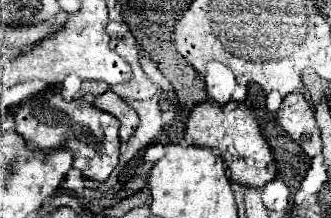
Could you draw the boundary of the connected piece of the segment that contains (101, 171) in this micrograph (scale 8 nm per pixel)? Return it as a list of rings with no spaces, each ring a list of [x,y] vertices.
[[[40,95],[22,103],[16,113],[16,133],[24,137],[26,145],[38,151],[54,151],[58,147],[66,147],[72,151],[74,167],[82,171],[86,179],[106,181],[114,167],[120,161],[120,123],[116,117],[96,109],[92,103],[84,99],[64,101],[60,95],[52,95],[40,103]]]

